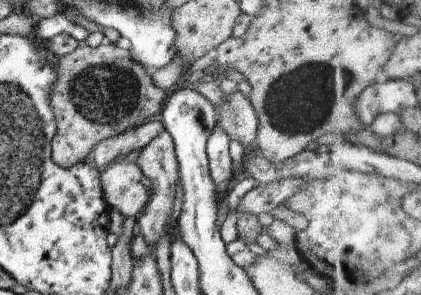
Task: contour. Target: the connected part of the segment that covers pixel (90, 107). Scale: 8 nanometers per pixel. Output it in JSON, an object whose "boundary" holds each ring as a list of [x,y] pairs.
{"boundary":[[[81,41],[71,53],[55,59],[55,63],[54,68],[58,72],[58,78],[50,87],[48,97],[56,119],[56,132],[51,147],[53,161],[64,168],[81,162],[93,146],[105,138],[122,134],[125,130],[133,129],[148,119],[160,117],[170,92],[157,88],[153,84],[151,72],[134,61],[130,50],[119,48],[117,44],[105,42],[94,48],[87,42]]]}

